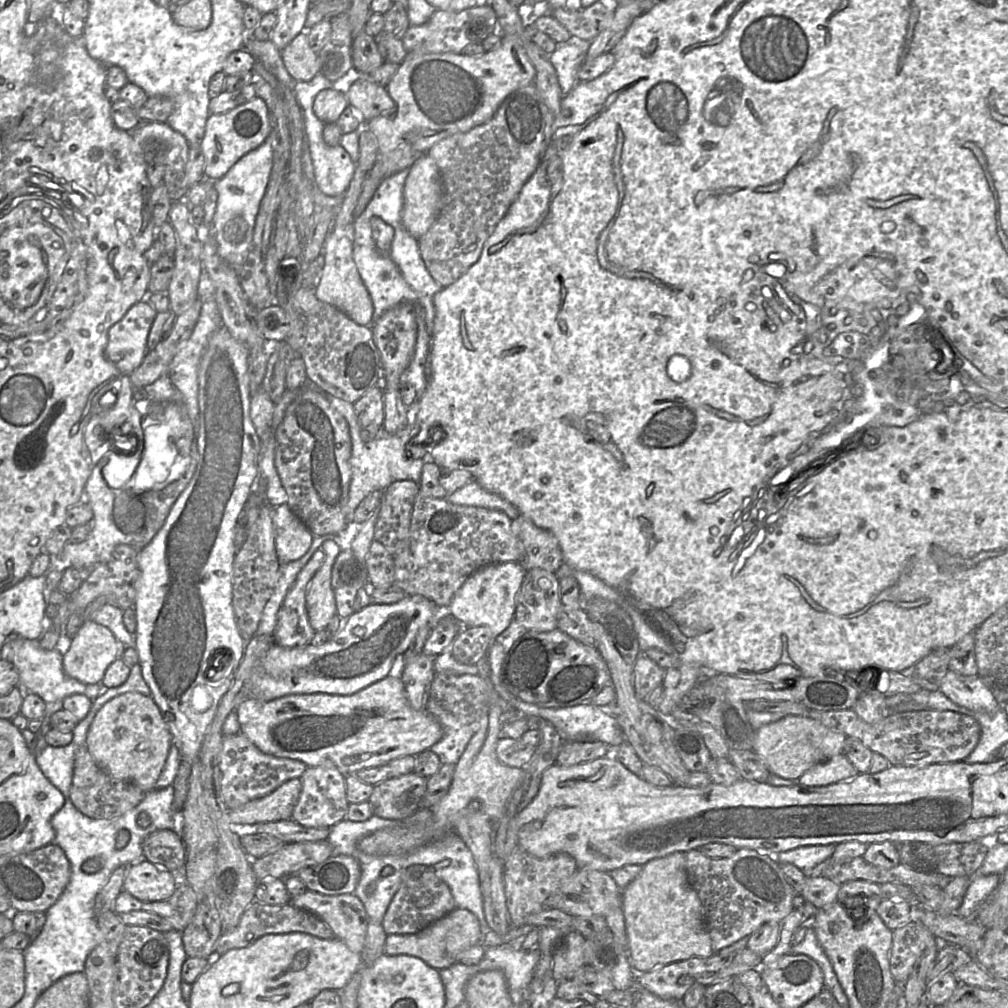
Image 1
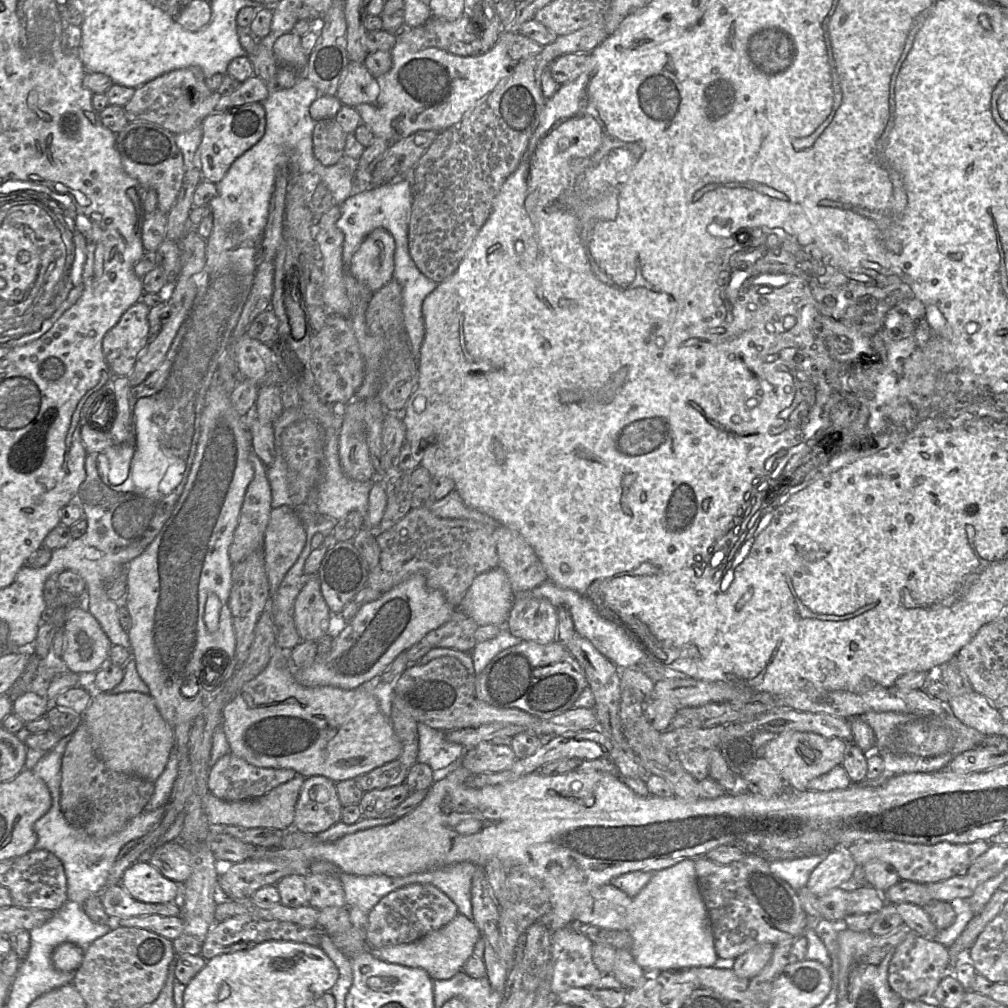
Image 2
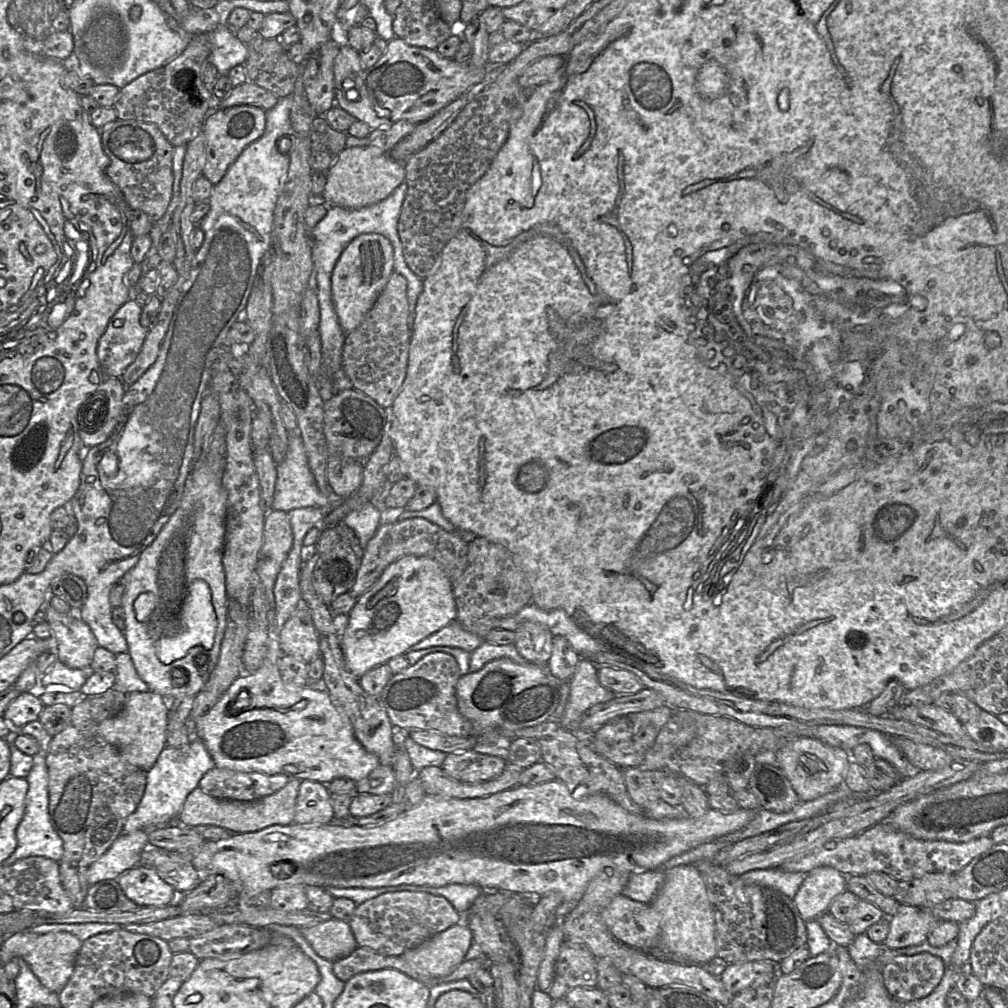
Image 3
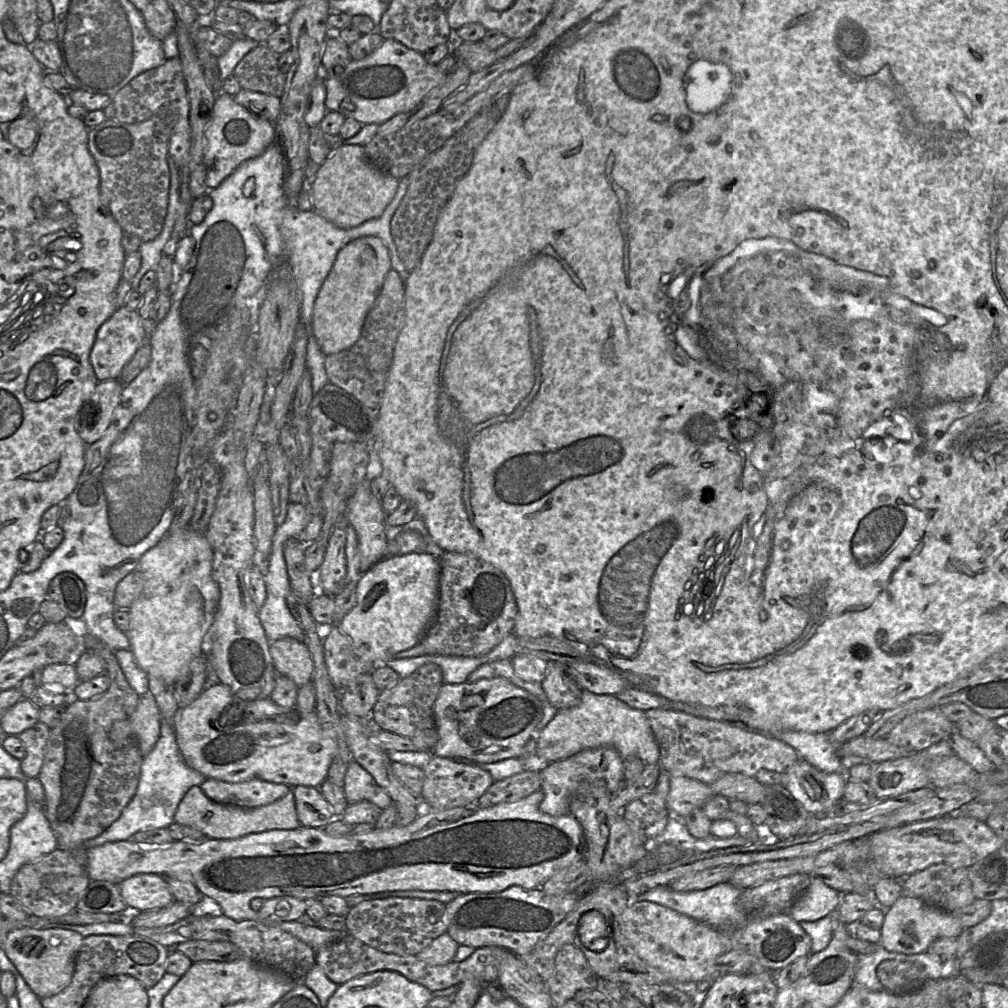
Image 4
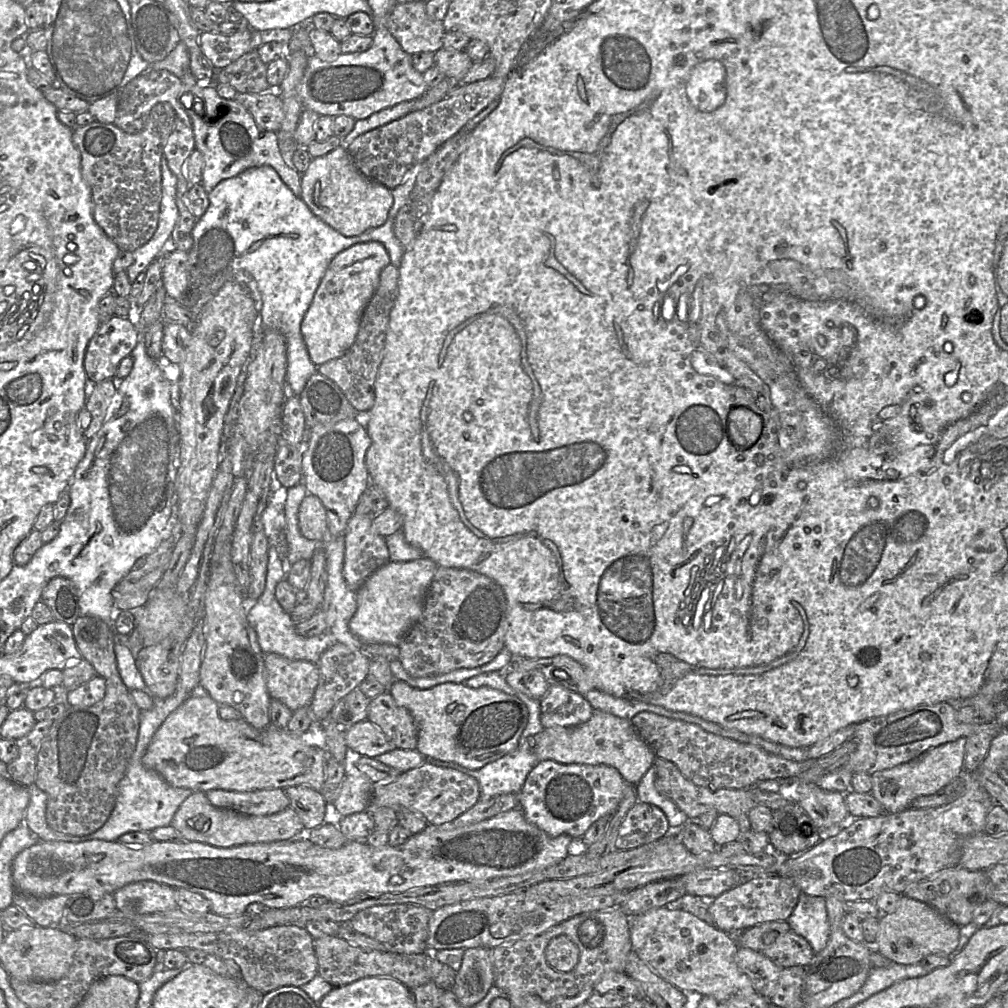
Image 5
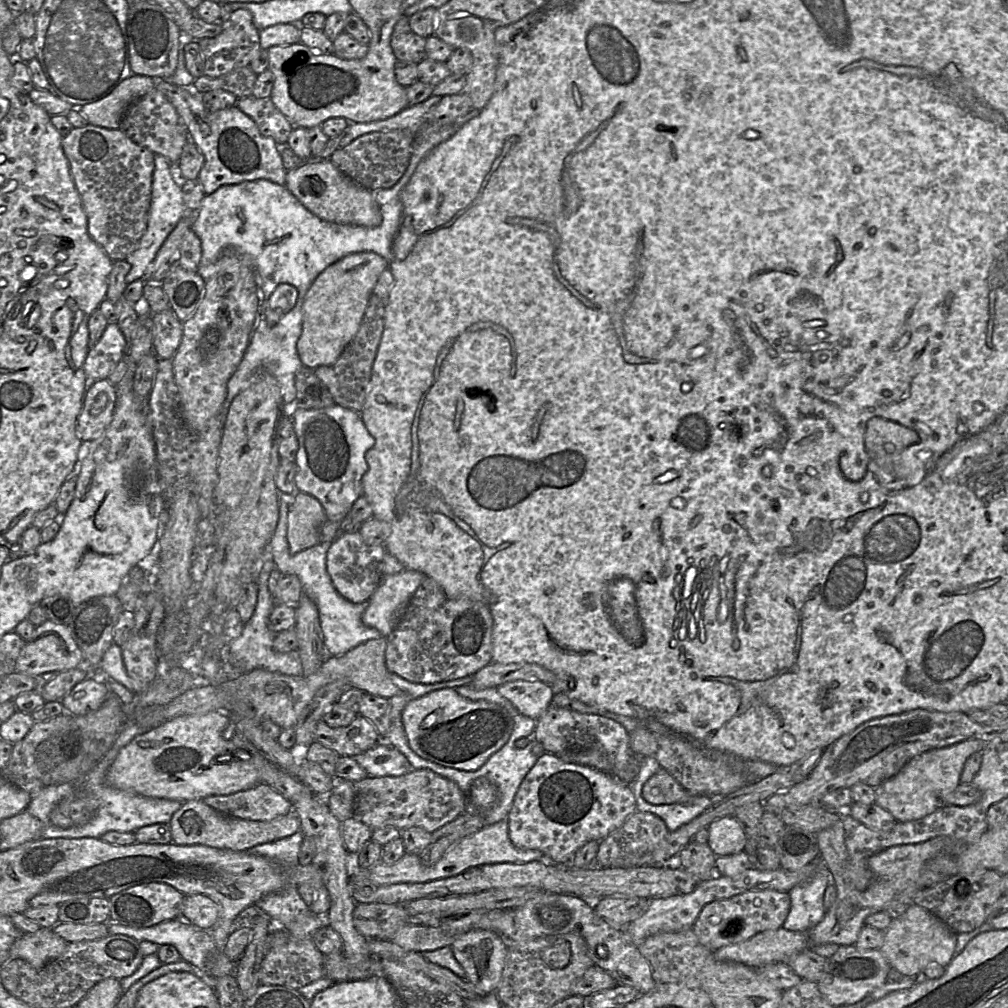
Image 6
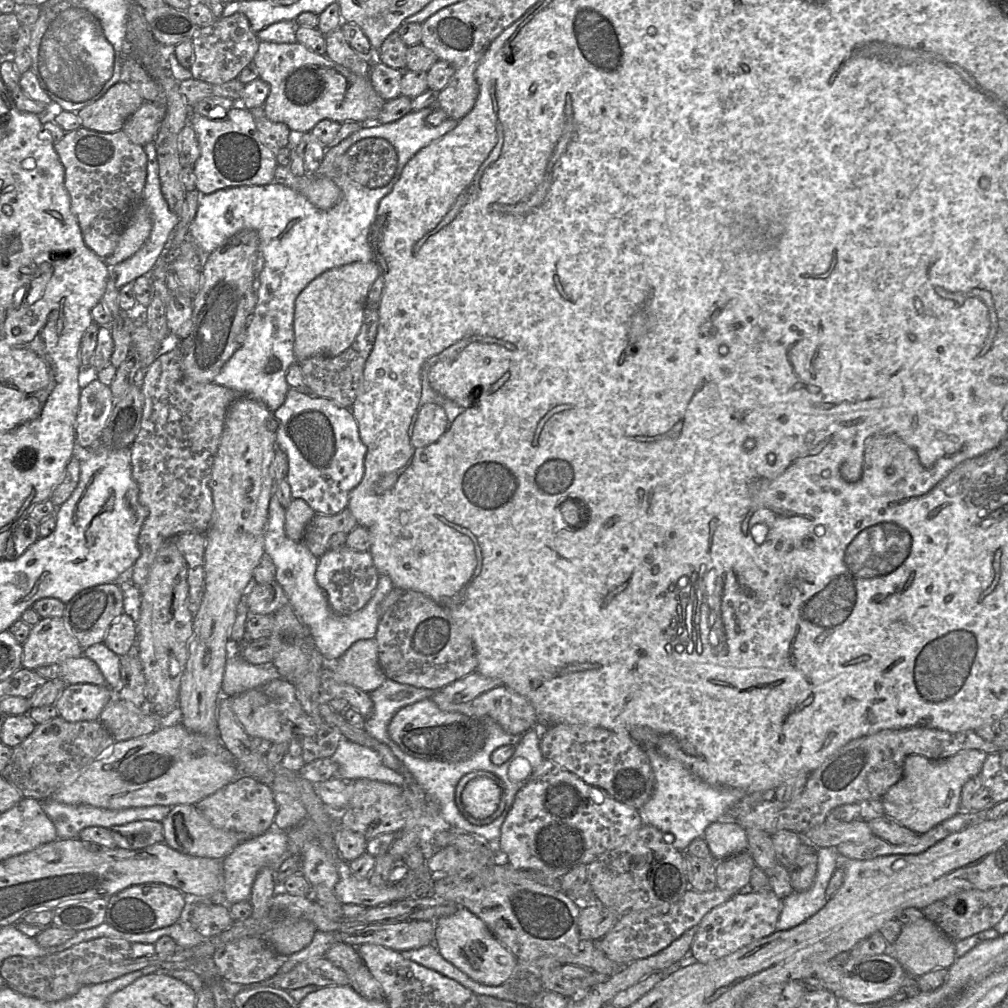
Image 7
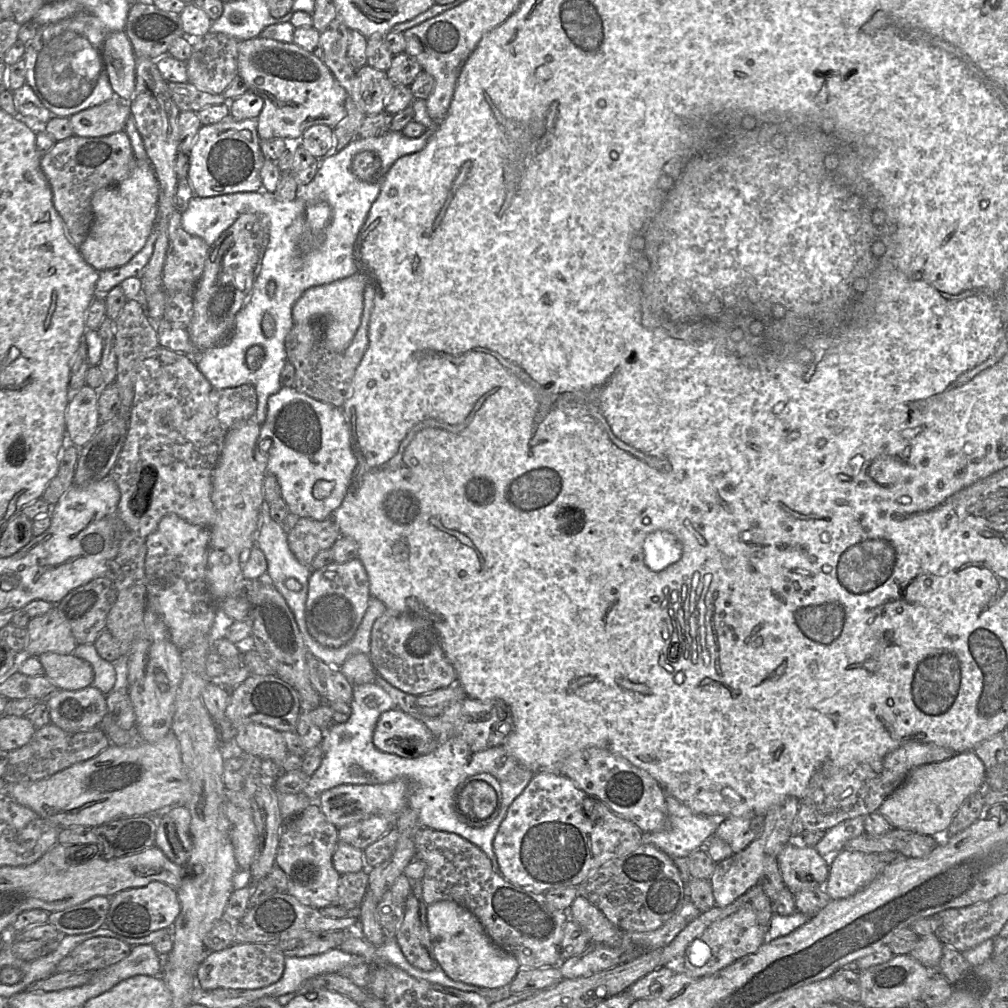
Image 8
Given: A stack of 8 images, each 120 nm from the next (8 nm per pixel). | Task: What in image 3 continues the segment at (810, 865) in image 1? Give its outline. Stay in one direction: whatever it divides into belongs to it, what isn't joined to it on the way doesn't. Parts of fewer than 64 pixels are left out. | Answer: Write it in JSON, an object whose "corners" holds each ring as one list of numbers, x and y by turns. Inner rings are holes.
{"corners":[[781,868,754,870,740,876,744,882,768,887,793,899,805,876,802,872,787,872]]}

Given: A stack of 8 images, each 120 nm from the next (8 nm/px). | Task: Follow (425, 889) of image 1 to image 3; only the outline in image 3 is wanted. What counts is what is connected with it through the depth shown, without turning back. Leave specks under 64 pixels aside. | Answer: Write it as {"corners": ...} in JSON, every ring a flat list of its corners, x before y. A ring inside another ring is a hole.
{"corners":[[387,892,357,904,348,922,358,946,389,955,401,955,459,922,460,914,443,896,427,892]]}

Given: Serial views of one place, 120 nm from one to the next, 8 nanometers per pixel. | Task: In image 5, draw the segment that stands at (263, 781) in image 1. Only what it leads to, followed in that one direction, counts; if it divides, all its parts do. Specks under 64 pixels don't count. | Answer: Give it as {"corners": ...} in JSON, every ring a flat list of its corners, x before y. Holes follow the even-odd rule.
{"corners":[[281,788,247,792,211,789,205,793,209,802,216,808,229,809,246,815,272,815,290,806,285,790]]}

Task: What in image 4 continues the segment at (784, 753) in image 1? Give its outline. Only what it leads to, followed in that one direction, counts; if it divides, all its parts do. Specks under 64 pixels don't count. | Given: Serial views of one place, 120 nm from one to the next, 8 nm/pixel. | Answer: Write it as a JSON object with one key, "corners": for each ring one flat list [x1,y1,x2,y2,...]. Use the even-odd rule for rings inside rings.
{"corners":[[800,757,784,773,784,785,811,815,841,800,846,783,847,774,821,771]]}

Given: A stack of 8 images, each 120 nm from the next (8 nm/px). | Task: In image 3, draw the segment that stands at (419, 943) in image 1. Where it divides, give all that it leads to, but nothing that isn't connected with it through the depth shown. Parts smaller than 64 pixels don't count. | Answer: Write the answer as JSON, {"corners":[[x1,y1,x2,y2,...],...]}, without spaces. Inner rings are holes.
{"corners":[[460,916,455,925,398,956,434,976,445,976,464,960,472,941,472,931]]}

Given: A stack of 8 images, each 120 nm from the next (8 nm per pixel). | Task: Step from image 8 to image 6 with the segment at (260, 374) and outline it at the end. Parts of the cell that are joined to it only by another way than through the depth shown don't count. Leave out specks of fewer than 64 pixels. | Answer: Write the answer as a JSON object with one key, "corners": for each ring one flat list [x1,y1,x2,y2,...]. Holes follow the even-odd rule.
{"corners":[[431,95,424,102,407,106,394,116,368,123,350,123,346,129,346,135,341,140,339,148,347,146,353,140,364,134,377,131,407,130,414,136,411,159,403,176,391,188,373,191,382,215,382,222,376,227,367,228,321,220,311,213,285,185,279,185,266,179,223,185,212,194,205,195,200,208,194,214,194,222,192,224,192,230,201,242,201,260,197,271,198,274,206,282,206,280,215,274,215,263,219,257,221,257,221,252,227,247,233,247,237,252,249,257,254,264,258,299,257,314,252,335,242,360,227,382,226,397,220,414,218,415,218,420,221,424,225,423,232,400,241,391,255,382,255,375,260,371,266,371,276,379,284,405,286,407,293,406,296,396,295,375,297,370,303,365,297,353,296,344,302,329,302,306,305,295,313,281,322,271,349,254,369,251,381,255,388,261,391,259,392,243,398,232,402,218,403,207,400,201,402,189,409,182,419,162,427,153,453,136,464,125,463,119,466,115,459,117,456,121,445,126,430,125,426,122,426,115,430,108,436,105,441,98,440,96]]}

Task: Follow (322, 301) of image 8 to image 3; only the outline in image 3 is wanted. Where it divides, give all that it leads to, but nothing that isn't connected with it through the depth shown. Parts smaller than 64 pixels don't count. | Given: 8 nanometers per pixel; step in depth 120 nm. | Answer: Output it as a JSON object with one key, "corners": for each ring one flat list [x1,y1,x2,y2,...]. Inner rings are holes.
{"corners":[[381,234,359,235,344,248,331,275,331,296,339,324,346,334,362,322,393,272,393,246]]}

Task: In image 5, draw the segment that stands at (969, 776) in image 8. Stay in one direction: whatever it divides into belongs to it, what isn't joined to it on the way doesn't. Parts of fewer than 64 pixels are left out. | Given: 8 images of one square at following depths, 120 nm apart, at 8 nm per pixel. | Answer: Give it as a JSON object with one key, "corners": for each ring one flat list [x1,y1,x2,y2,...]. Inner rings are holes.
{"corners":[[967,737,933,747,914,760,889,769,877,771,872,775,872,795,888,813,897,813,908,809,919,796,932,795,942,791,963,773,965,746]]}

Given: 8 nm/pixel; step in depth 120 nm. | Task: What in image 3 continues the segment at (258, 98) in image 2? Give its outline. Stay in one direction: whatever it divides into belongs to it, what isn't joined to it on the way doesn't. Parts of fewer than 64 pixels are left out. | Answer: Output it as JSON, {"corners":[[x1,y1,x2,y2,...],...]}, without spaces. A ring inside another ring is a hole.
{"corners":[[246,81,234,87,225,98,217,101,217,110,239,105,251,105,268,111,277,104,278,100,279,98,272,92]]}

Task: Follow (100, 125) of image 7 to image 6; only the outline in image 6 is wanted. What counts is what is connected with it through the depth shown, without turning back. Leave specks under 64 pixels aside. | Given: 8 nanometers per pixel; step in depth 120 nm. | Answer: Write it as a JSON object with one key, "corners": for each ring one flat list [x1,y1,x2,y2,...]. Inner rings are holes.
{"corners":[[132,75,118,84,105,98,81,107,80,113,89,124,106,129,118,129,129,106,150,92,155,79]]}

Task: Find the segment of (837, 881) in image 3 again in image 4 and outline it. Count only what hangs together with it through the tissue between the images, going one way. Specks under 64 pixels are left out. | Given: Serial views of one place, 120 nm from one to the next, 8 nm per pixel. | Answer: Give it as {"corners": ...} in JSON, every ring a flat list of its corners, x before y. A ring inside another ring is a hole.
{"corners":[[810,879,808,888,794,901,789,914,798,924,802,921,812,922,827,915,834,915,841,896,822,881]]}

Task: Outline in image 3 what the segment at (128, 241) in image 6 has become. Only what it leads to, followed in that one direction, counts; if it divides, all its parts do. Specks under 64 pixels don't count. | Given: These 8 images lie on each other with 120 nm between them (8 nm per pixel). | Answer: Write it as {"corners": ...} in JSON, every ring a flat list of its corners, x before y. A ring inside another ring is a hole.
{"corners":[[117,119,99,130,103,150,110,159,105,175,119,187,130,210,140,210,156,223,172,197,174,147,153,123]]}

